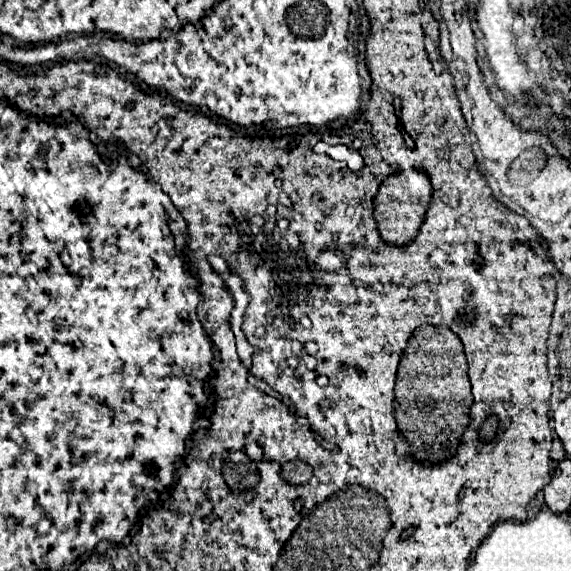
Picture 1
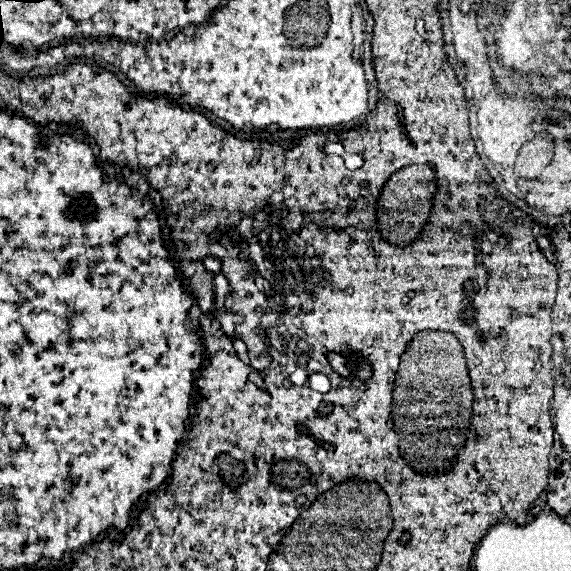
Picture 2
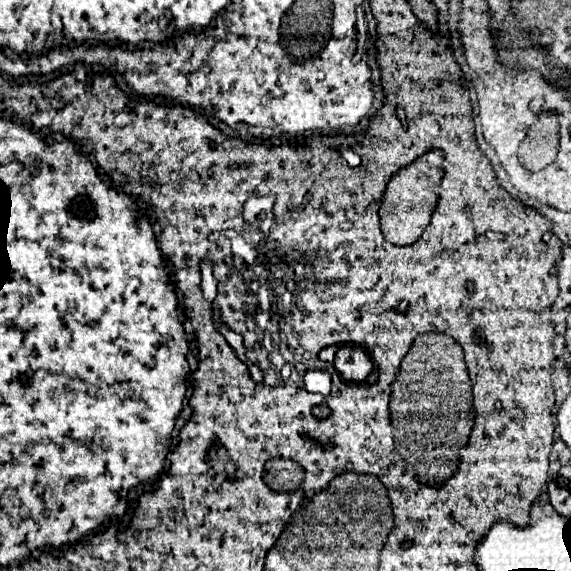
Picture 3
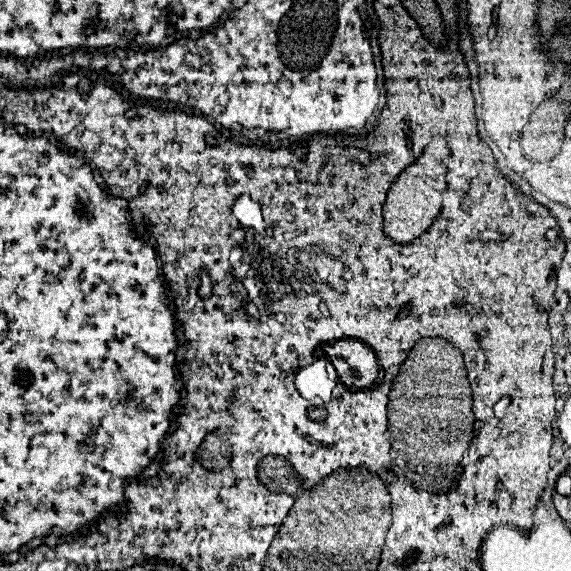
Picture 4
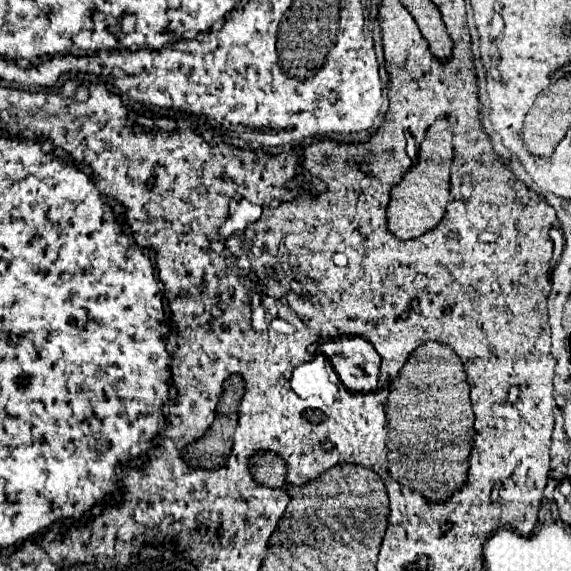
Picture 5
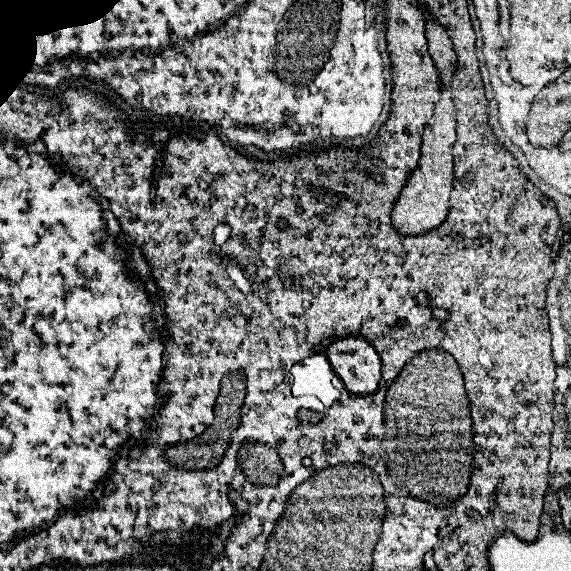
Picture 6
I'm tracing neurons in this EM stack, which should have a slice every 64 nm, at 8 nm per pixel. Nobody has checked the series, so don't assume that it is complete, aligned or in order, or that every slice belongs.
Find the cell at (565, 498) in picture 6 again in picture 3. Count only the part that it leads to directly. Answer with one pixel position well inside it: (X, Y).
(564, 499)

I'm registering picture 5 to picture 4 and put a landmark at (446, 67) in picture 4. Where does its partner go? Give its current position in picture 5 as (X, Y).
(446, 67)

